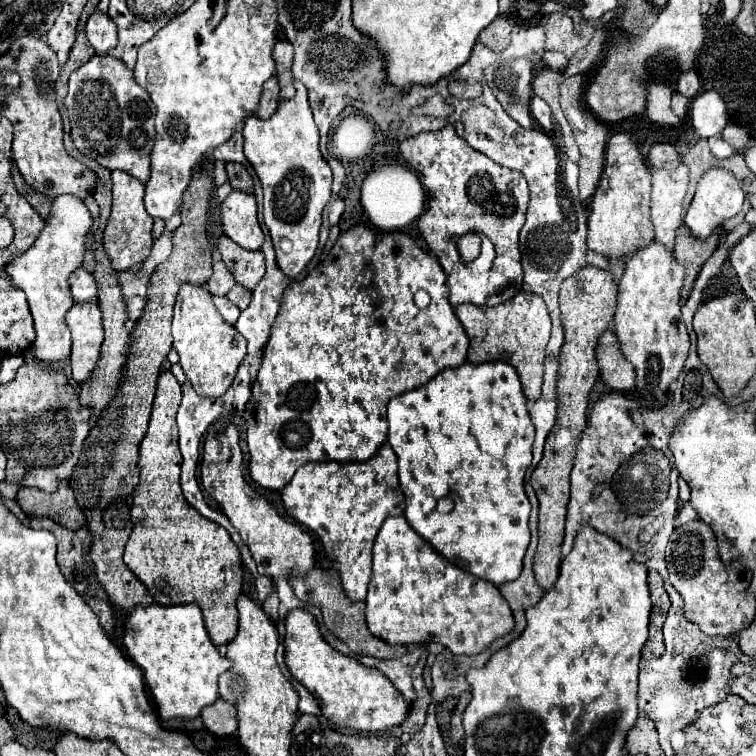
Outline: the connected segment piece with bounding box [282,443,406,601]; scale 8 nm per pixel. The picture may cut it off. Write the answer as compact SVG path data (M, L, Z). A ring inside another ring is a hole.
M388 443L380 447L380 451L362 463L306 463L298 469L298 473L292 477L292 481L282 489L282 501L290 517L294 517L298 523L314 531L320 541L324 543L326 555L330 557L334 569L340 573L342 587L346 595L352 601L366 599L366 591L372 573L372 545L374 537L378 535L380 525L390 515L402 515L406 509L402 489L398 485L398 465L396 455Z

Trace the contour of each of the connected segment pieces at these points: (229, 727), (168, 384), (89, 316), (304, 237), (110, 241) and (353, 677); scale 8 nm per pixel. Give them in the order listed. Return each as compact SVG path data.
M222 699L204 707L200 717L202 717L206 729L214 735L234 735L234 731L238 727L236 707L228 701L222 701Z
M162 371L158 377L156 397L152 405L150 425L148 431L140 443L140 483L132 497L132 523L134 529L130 533L130 539L124 549L124 563L130 567L130 571L148 587L150 595L160 605L180 605L180 603L196 603L204 613L204 625L208 629L208 635L214 645L230 643L238 631L238 611L236 611L236 599L242 589L242 559L236 543L230 539L228 531L216 525L214 521L208 521L206 517L200 517L188 501L184 501L182 489L180 489L180 463L182 455L178 449L178 427L176 427L176 411L180 405L182 389L172 371Z
M96 301L74 303L66 321L72 331L72 377L76 383L84 383L100 359L100 347L104 341L102 313Z
M296 81L294 85L296 85L296 95L288 101L280 101L278 111L270 119L264 121L252 115L244 123L244 155L252 163L256 175L260 177L260 183L264 189L264 223L274 243L276 263L282 269L282 273L288 277L296 277L300 271L304 271L308 261L314 257L318 247L318 233L322 225L322 209L328 203L330 189L332 189L332 171L318 149L320 135L312 119L306 87L300 81Z
M112 171L112 183L114 183L114 201L112 201L112 213L108 219L108 225L104 229L104 251L112 259L112 267L116 271L124 271L134 263L142 263L150 249L152 249L152 217L148 217L146 207L142 203L144 197L144 185L128 175L126 171Z
M294 609L286 617L286 665L292 677L302 683L318 701L322 715L338 727L376 733L398 727L408 713L404 697L380 675L378 669L366 667L360 661L332 649L320 635L316 619L306 609Z

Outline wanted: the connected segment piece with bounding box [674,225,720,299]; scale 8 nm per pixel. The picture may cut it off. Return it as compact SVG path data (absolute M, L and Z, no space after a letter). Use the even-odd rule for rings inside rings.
M680 227L678 235L676 235L676 247L674 247L674 257L680 265L684 265L686 269L686 277L684 277L684 287L680 291L682 299L686 299L692 291L694 279L698 277L702 265L706 263L706 259L716 251L720 241L720 231L714 231L708 239L700 241L696 237L692 237L692 233L688 231L688 227Z

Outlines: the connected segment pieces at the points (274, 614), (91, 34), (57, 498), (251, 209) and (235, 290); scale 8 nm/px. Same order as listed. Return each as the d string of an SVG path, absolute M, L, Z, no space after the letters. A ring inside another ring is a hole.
M272 591L272 595L268 597L268 601L262 603L262 609L266 611L266 615L276 621L278 619L278 597L276 597L276 591Z
M94 11L86 21L86 37L98 55L108 53L118 43L116 23L100 11Z
M62 481L56 493L44 493L36 487L22 487L16 501L28 517L48 517L72 531L86 527L86 517L80 511L68 481Z
M232 191L224 203L222 211L222 229L224 233L248 251L256 251L264 243L264 233L256 217L256 199L252 193Z
M234 285L234 287L228 291L226 297L228 297L236 307L240 307L240 309L246 309L248 303L250 303L250 291L244 289L242 285Z

